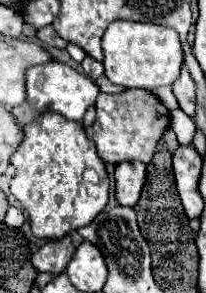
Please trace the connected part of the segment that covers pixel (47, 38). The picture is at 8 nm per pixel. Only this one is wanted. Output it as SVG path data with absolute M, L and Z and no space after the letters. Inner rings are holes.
M46 25L46 27L42 27L42 29L38 29L38 39L44 43L44 45L52 45L52 47L60 47L60 49L64 49L68 43L54 31L54 27L52 25Z

